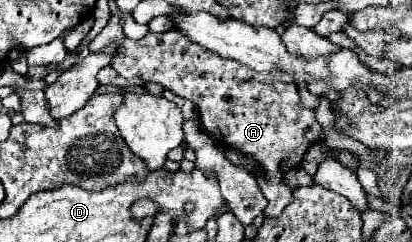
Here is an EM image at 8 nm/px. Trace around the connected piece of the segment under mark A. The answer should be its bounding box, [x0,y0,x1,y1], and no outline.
[111,30,325,218]

